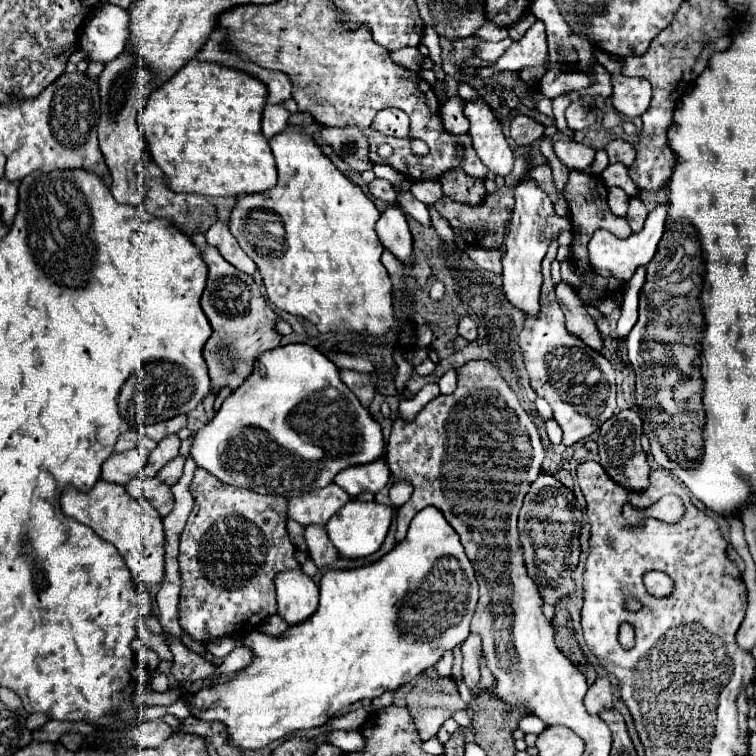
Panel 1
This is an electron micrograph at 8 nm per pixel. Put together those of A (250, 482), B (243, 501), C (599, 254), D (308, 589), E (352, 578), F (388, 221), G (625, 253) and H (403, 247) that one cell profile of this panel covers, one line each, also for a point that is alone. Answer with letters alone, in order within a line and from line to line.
A
B
C G
D
E
F H

